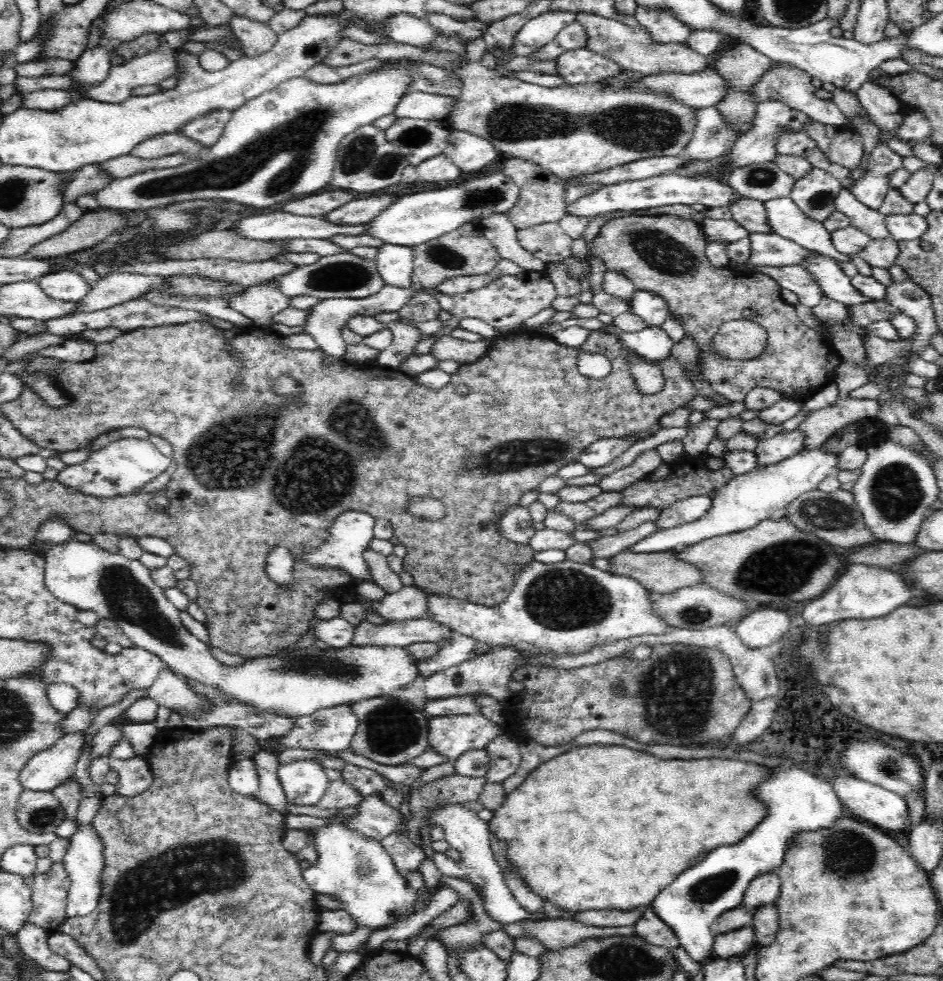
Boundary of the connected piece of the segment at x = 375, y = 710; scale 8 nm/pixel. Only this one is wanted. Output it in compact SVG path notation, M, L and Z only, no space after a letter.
M384 696L359 700L350 705L352 712L359 720L356 735L350 746L350 751L354 752L354 754L360 754L385 766L399 766L408 765L411 759L420 757L420 754L423 754L429 748L428 722L432 720L433 716L419 709L409 701Z

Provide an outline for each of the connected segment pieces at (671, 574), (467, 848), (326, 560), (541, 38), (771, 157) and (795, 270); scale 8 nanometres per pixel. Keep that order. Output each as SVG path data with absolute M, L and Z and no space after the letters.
M626 550L610 559L609 571L612 574L628 576L637 580L647 592L650 592L655 597L703 582L703 572L698 570L693 564L680 560L677 554L678 552L674 550L647 553L635 553Z
M462 803L446 804L442 808L436 808L430 812L428 816L428 826L439 826L445 834L446 842L450 843L452 848L456 848L460 852L460 861L454 861L444 852L436 852L432 857L436 867L442 873L442 876L450 878L464 878L471 880L475 888L482 893L484 897L484 910L488 912L488 917L502 924L510 924L510 922L518 922L520 920L532 920L540 922L540 920L548 920L546 910L539 913L526 911L524 907L515 899L506 881L501 866L494 858L490 844L490 829L488 822L480 820L478 814L469 810Z
M347 510L336 518L330 527L330 536L323 545L317 547L308 547L306 545L294 547L291 550L291 555L297 562L298 559L305 560L309 564L319 566L327 566L328 568L341 568L354 579L364 581L373 581L373 576L370 574L367 562L363 557L362 552L369 547L370 542L374 540L373 528L375 518L368 513L357 510Z
M547 10L524 23L516 34L515 43L542 48L550 44L562 28L578 19L579 16L569 10Z
M766 100L758 103L752 128L746 131L731 148L725 164L731 168L732 172L736 168L748 166L748 164L762 164L762 162L775 162L779 155L776 151L778 136L782 132L804 131L804 128L812 126L813 120L804 115L800 110L786 106L779 100Z
M802 265L779 268L762 266L760 272L774 278L781 289L796 293L799 303L809 309L814 308L825 296L813 275Z

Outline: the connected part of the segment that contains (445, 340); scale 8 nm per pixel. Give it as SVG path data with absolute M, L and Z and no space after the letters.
M444 335L433 344L431 355L438 361L456 360L462 365L467 365L484 356L490 346L491 341L484 339L478 342L467 342Z

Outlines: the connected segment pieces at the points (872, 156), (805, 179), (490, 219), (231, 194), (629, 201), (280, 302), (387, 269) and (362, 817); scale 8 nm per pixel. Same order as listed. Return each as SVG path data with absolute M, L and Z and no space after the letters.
M879 144L871 150L867 158L867 169L851 188L852 194L862 204L879 209L890 185L888 176L903 167L903 156L892 150L888 145Z
M812 167L812 170L795 181L789 196L808 217L823 222L835 208L835 200L842 183L828 171Z
M506 212L482 218L479 223L486 238L496 247L502 259L512 260L523 271L543 272L547 264L535 258L518 242L517 229Z
M408 58L386 61L372 72L362 73L336 84L318 84L305 76L289 78L276 88L231 111L231 118L220 138L198 160L188 160L172 168L148 168L132 176L116 179L95 194L96 200L100 207L140 212L154 206L167 206L198 198L223 198L226 201L244 202L256 208L268 208L278 202L284 204L294 198L312 195L328 186L332 180L339 144L346 134L392 114L402 96L413 90L410 84L414 80L414 63L414 60Z
M676 173L650 176L644 180L628 180L628 182L616 182L616 184L604 184L593 193L578 198L567 205L567 213L572 216L600 216L616 210L636 210L643 213L646 208L658 208L670 204L688 204L699 208L728 207L736 202L741 194L726 183L720 183L710 177L684 177Z
M266 284L249 287L240 297L228 301L230 309L250 318L254 326L268 328L275 314L289 308L290 299L284 297L274 285Z
M388 243L379 249L374 262L385 285L410 289L413 288L413 260L412 246Z
M371 794L358 806L360 812L351 816L349 822L344 822L350 829L360 831L368 839L381 841L398 829L404 816L396 808L387 804L382 795Z

